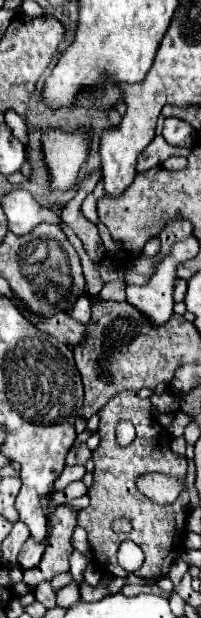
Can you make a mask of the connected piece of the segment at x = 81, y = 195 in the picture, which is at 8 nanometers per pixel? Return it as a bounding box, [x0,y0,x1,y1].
[61,174,105,264]

